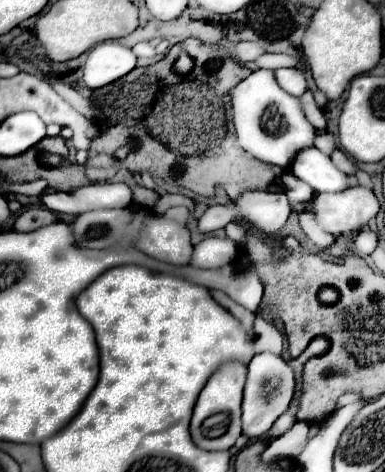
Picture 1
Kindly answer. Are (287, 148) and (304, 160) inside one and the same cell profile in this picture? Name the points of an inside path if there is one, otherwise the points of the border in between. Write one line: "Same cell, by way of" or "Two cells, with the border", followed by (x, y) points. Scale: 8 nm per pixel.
Two cells, with the border (314, 146), (301, 149), (292, 160), (290, 170), (297, 179), (302, 179), (308, 186), (311, 186), (316, 191), (316, 194)

